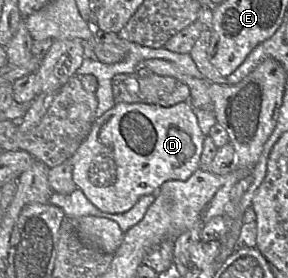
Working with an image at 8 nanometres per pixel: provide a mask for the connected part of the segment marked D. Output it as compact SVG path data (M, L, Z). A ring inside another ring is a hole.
M188 101L171 107L119 103L94 120L88 136L70 158L72 178L97 209L124 213L142 196L156 193L163 183L185 181L199 170L205 138L196 110Z

